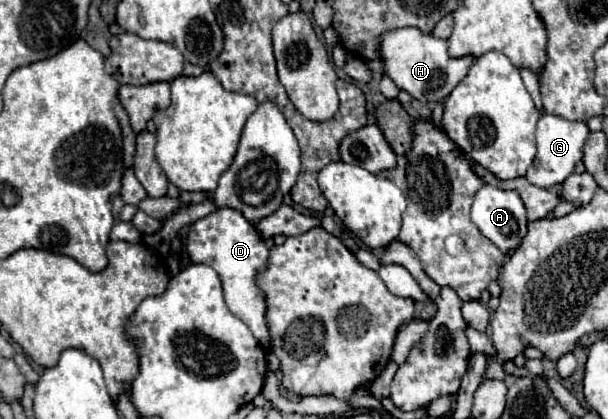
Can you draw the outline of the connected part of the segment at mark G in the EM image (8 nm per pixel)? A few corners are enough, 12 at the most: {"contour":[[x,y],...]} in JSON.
{"contour":[[543,114],[527,180],[561,184],[583,158],[587,122]]}

